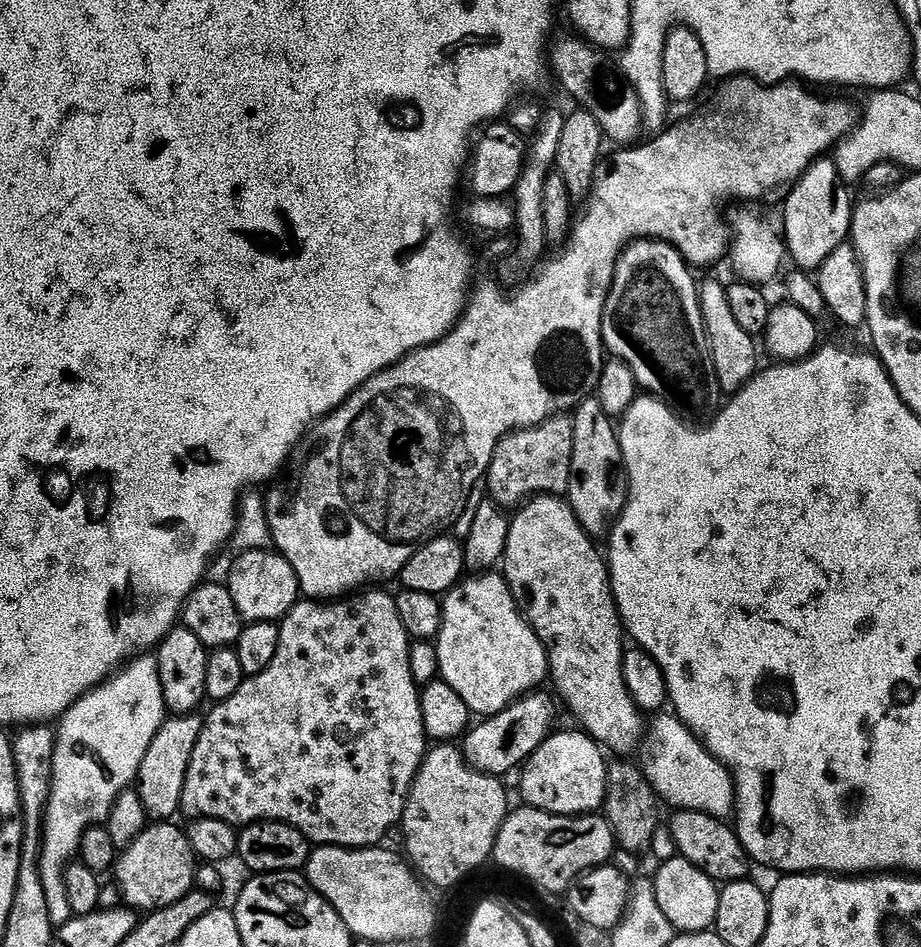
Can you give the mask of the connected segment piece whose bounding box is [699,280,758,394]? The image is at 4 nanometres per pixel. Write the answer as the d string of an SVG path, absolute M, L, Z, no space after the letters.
M708 280L704 284L703 281L699 285L699 289L704 329L708 332L708 349L712 351L712 365L714 366L716 380L720 383L720 391L724 394L741 392L758 371L758 365L756 365L757 341L750 334L746 334L746 330L742 330L742 326L738 324L738 318L734 318L734 310L730 310L730 302L728 301L728 290L723 283L720 285L716 280Z

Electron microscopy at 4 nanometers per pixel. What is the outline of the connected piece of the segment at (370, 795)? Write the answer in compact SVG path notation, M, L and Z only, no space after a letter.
M376 590L349 595L346 602L317 602L312 598L304 598L279 621L277 652L268 668L257 676L247 677L235 694L219 701L213 707L216 709L204 720L204 729L194 746L194 754L190 754L190 766L186 770L186 782L182 786L180 812L183 815L201 820L221 820L233 826L256 824L259 820L277 820L297 828L313 845L333 848L370 848L379 845L383 841L380 839L395 824L397 827L401 823L408 792L429 751L430 741L424 733L422 722L421 689L410 670L410 637L406 626L402 626L402 618L398 618L396 597L372 591Z

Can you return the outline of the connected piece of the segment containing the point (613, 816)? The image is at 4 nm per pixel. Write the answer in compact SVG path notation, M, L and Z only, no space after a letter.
M616 758L616 761L613 759L609 763L608 785L602 812L610 822L617 845L623 851L642 854L656 840L656 831L660 828L661 805L639 763L632 761L631 764L630 761L624 759L628 758Z

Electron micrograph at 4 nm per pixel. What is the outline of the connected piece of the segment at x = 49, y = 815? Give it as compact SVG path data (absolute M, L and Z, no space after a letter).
M141 654L127 666L121 667L107 682L99 688L93 688L64 713L59 721L60 728L56 732L56 742L52 749L52 774L48 789L48 803L42 821L42 847L38 853L38 871L40 885L46 894L46 906L52 909L53 925L65 924L70 918L67 909L64 870L80 851L80 840L87 828L107 821L114 802L123 792L129 791L137 783L142 766L142 758L146 758L146 750L150 750L150 742L154 742L154 734L164 725L166 707L163 686L159 678L157 657L152 654Z

